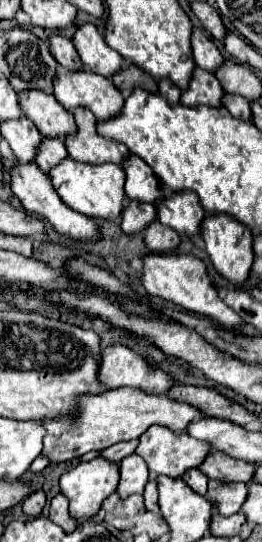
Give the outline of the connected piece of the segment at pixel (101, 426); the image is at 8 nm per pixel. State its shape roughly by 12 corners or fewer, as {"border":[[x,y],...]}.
{"border":[[140,388],[80,398],[74,420],[42,420],[54,464],[186,430],[200,408]]}

